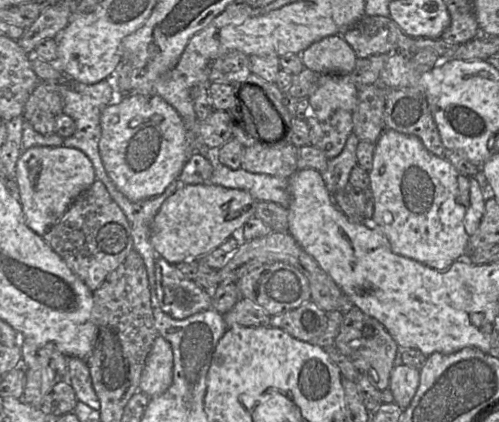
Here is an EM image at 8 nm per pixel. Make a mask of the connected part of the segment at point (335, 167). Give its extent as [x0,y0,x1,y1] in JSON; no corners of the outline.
[321,133,359,196]

